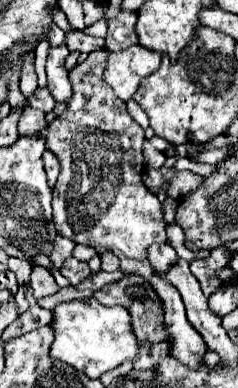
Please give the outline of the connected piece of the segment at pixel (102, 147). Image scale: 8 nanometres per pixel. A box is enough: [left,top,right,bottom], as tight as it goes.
[41,50,205,366]

